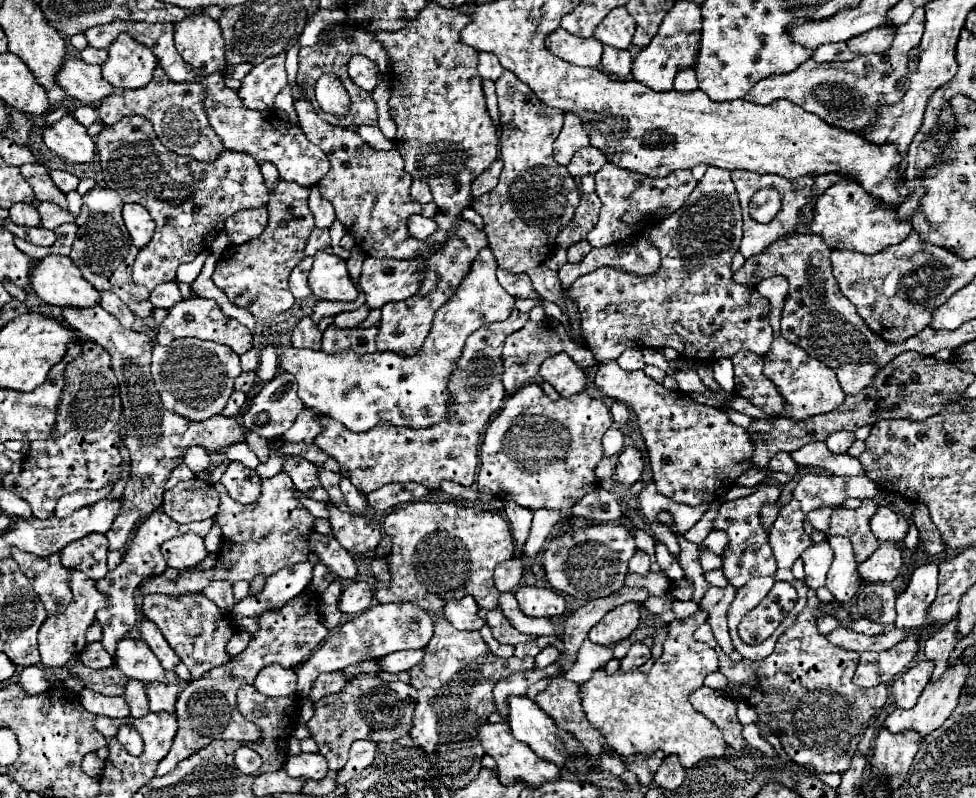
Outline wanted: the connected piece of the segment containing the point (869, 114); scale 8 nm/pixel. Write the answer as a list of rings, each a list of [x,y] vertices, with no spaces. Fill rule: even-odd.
[[[918,7],[910,21],[898,27],[894,43],[886,55],[862,55],[846,63],[818,63],[810,59],[792,73],[766,77],[758,85],[754,85],[754,89],[748,91],[744,99],[758,105],[768,105],[776,99],[788,99],[802,109],[822,117],[834,127],[848,131],[868,129],[868,125],[874,125],[876,113],[882,105],[894,105],[908,91],[908,53],[910,49],[920,45],[922,33],[924,7]]]

